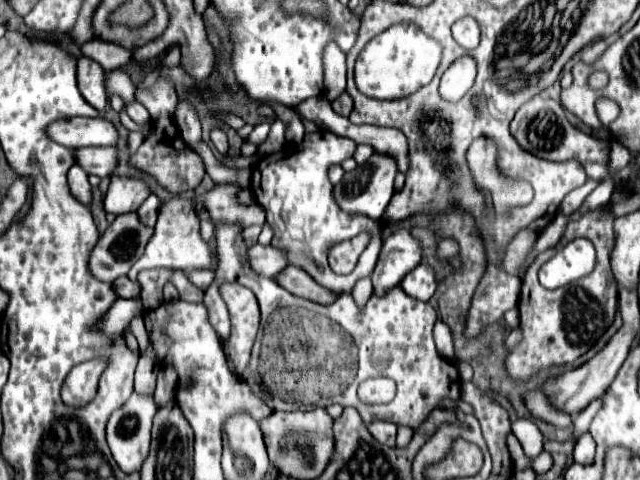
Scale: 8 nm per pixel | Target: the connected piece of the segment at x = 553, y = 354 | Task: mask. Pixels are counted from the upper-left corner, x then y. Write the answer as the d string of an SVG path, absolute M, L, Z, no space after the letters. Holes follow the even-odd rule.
M600 207L592 213L586 213L580 221L568 225L562 241L556 247L540 253L536 257L536 261L530 265L530 269L522 281L520 303L518 303L520 327L522 327L524 339L514 351L508 353L508 361L506 361L506 369L516 385L526 383L526 379L530 375L534 375L536 371L546 369L550 365L572 363L576 357L586 353L598 341L598 337L612 325L616 309L618 309L618 285L610 271L610 259L606 257L606 253L610 253L610 249L612 249L612 223L614 223L614 219L604 213L604 207ZM578 237L592 241L592 245L596 249L594 271L590 275L582 277L580 285L568 285L568 287L560 287L556 291L544 289L538 281L540 267L544 265L544 261L548 261L552 255L556 255L556 251L564 243L578 239Z

